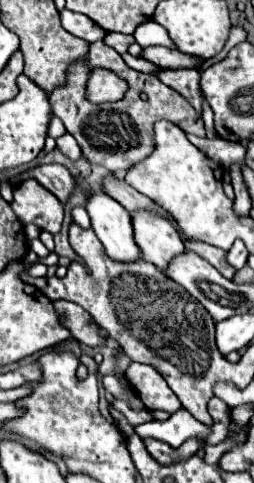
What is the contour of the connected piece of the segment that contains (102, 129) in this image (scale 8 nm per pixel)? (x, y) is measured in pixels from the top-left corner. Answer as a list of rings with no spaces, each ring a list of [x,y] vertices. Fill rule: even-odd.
[[[96,41],[90,45],[90,53],[88,53],[86,63],[78,61],[68,71],[66,85],[62,89],[56,89],[50,95],[50,103],[52,103],[54,115],[62,119],[66,131],[72,133],[72,137],[82,147],[84,159],[88,159],[94,165],[102,165],[112,173],[128,171],[130,167],[140,163],[140,159],[146,159],[154,151],[152,127],[160,119],[176,123],[186,133],[204,137],[204,123],[198,119],[192,105],[180,93],[176,93],[168,85],[160,83],[160,79],[154,75],[146,75],[146,73],[130,69],[124,63],[122,55],[116,49],[104,45],[102,41]],[[90,67],[106,67],[106,69],[112,69],[122,79],[126,79],[130,83],[130,89],[126,91],[124,99],[120,99],[116,103],[100,103],[100,105],[90,103],[84,97],[84,85],[86,85],[86,77],[88,77]],[[140,93],[146,93],[148,99],[144,101],[140,97]]]

